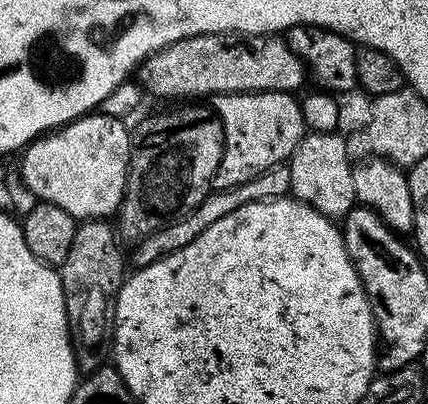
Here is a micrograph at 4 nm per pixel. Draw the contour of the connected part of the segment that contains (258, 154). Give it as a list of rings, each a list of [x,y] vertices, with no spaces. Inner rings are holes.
[[[274,91],[220,93],[214,98],[213,112],[223,124],[223,154],[215,172],[215,178],[211,181],[212,190],[246,186],[246,181],[269,172],[274,165],[279,165],[282,161],[284,164],[293,155],[297,143],[305,136],[303,107],[298,100],[294,101],[293,98],[291,93],[274,93]]]

